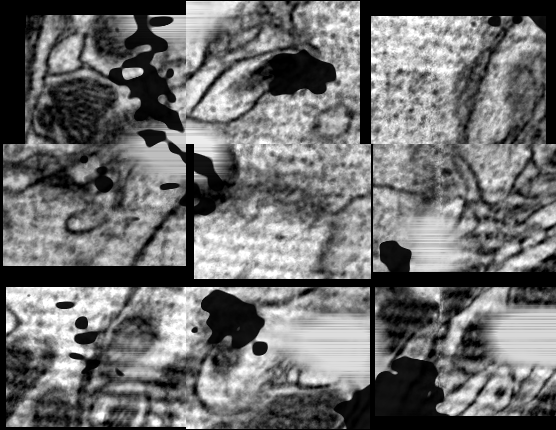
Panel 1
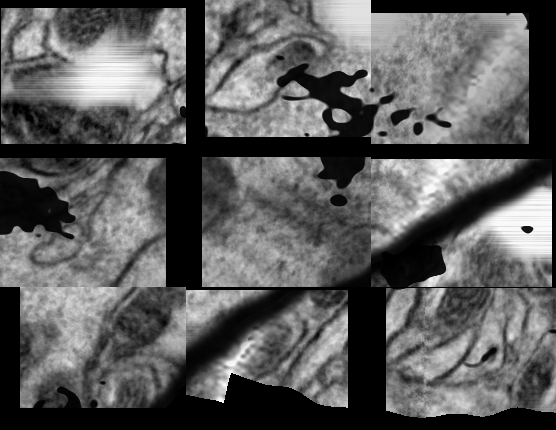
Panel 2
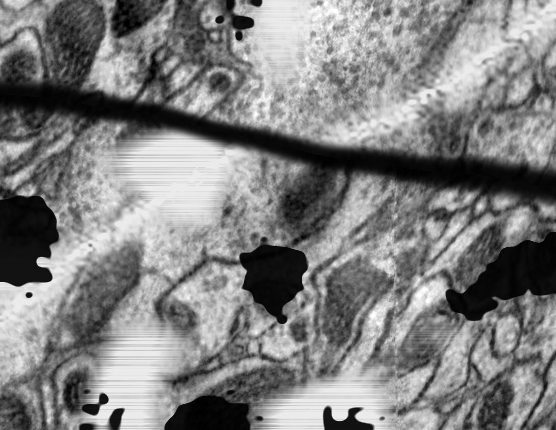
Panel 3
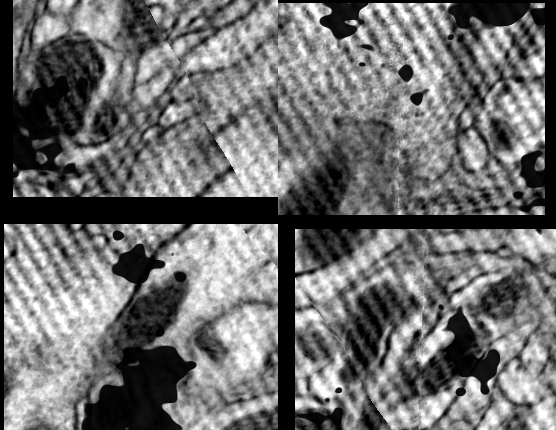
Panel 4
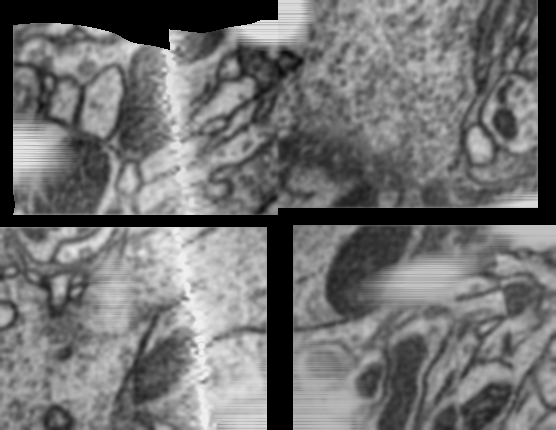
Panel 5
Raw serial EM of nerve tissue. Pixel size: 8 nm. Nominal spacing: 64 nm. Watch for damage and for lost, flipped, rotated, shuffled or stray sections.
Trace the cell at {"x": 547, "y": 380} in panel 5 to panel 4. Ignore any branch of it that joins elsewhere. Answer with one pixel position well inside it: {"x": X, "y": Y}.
{"x": 518, "y": 383}

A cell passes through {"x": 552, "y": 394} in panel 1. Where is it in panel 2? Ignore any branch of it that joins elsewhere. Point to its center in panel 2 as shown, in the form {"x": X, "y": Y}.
{"x": 552, "y": 375}

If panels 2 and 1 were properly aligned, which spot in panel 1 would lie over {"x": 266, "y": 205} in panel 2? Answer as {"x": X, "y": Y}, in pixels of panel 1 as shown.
{"x": 265, "y": 180}

